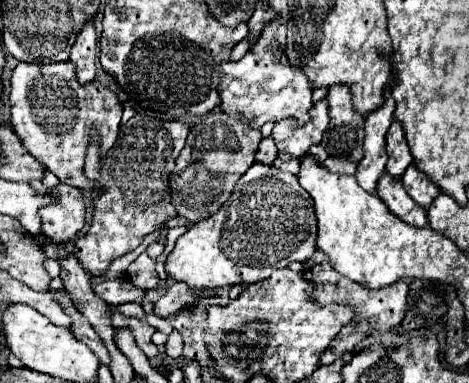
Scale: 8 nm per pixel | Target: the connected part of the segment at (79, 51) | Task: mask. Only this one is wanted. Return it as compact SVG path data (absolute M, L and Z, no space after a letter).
M93 21L85 23L77 41L71 49L69 61L75 63L75 75L81 85L87 85L95 79L95 59L97 59L97 33Z

